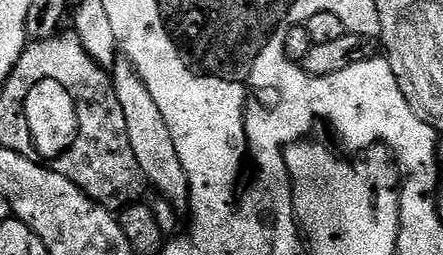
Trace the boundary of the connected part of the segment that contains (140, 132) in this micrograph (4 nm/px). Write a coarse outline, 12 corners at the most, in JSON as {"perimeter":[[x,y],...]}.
{"perimeter":[[129,60],[112,79],[147,185],[175,212],[190,183],[168,122]]}

